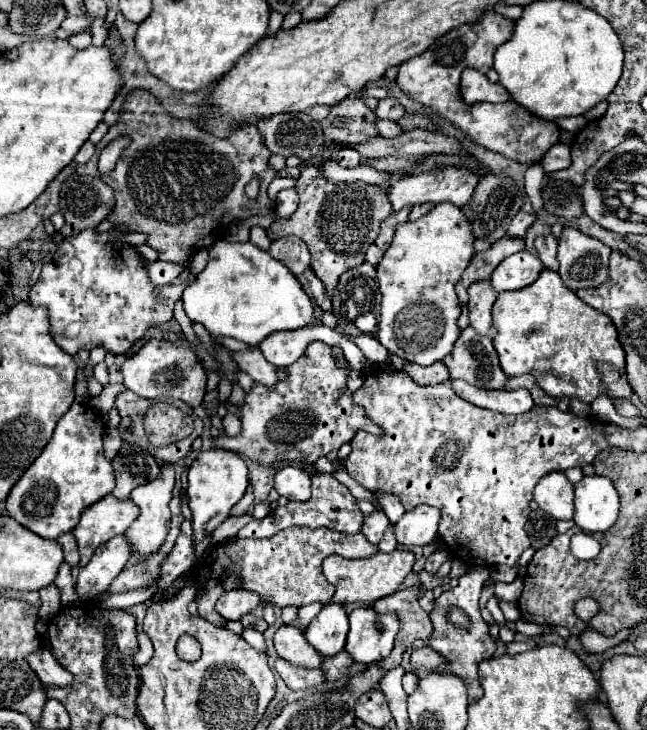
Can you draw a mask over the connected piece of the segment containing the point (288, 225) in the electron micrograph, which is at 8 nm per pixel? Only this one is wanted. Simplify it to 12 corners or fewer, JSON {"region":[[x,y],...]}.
{"region":[[296,180],[300,206],[270,240],[300,236],[328,294],[364,262],[392,206],[364,182]]}

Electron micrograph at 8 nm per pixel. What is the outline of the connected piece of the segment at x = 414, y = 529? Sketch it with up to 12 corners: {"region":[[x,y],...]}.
{"region":[[418,506],[394,524],[400,544],[436,540],[440,512]]}

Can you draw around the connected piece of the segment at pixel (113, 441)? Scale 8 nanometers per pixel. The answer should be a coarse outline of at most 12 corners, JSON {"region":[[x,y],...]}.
{"region":[[108,430],[104,436],[106,458],[112,460],[122,446],[118,432]]}

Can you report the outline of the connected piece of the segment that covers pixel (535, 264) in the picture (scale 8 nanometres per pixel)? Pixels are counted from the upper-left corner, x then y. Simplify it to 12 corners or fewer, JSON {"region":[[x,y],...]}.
{"region":[[526,250],[492,272],[496,292],[532,284],[544,264]]}

